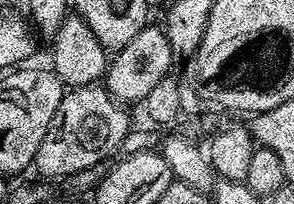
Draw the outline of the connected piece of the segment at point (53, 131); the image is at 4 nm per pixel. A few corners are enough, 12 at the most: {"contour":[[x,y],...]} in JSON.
{"contour":[[104,86],[66,90],[35,171],[68,180],[122,150],[129,115]]}

